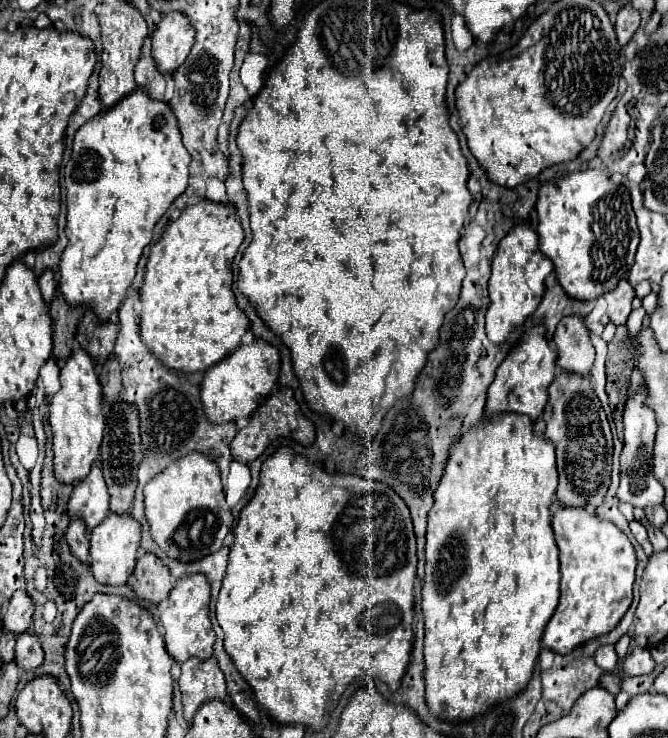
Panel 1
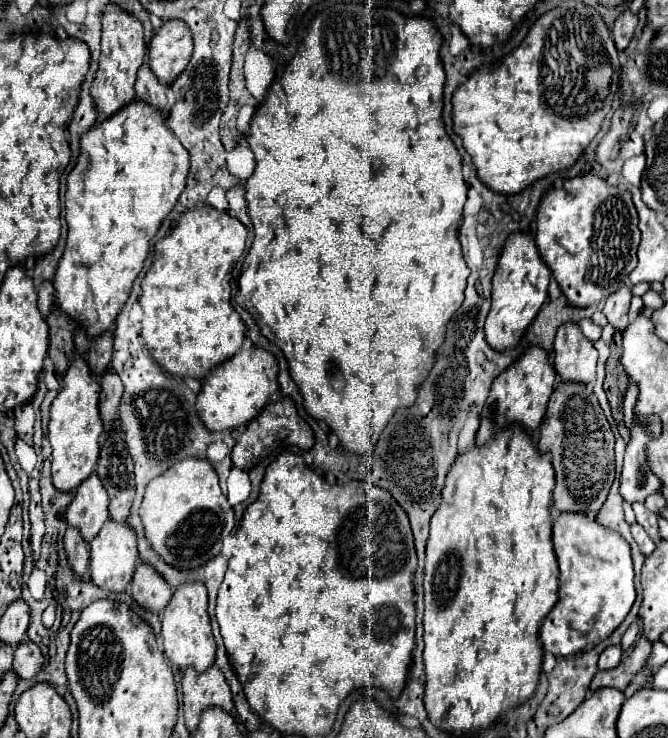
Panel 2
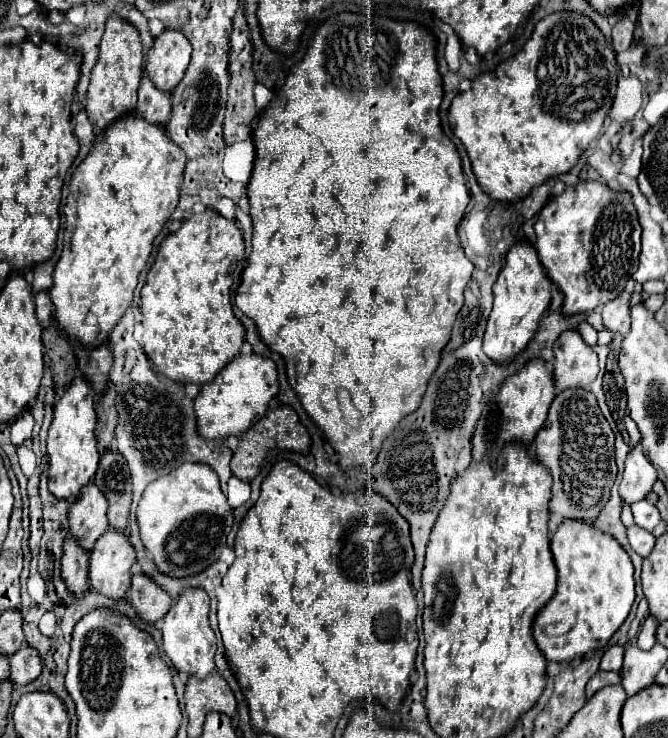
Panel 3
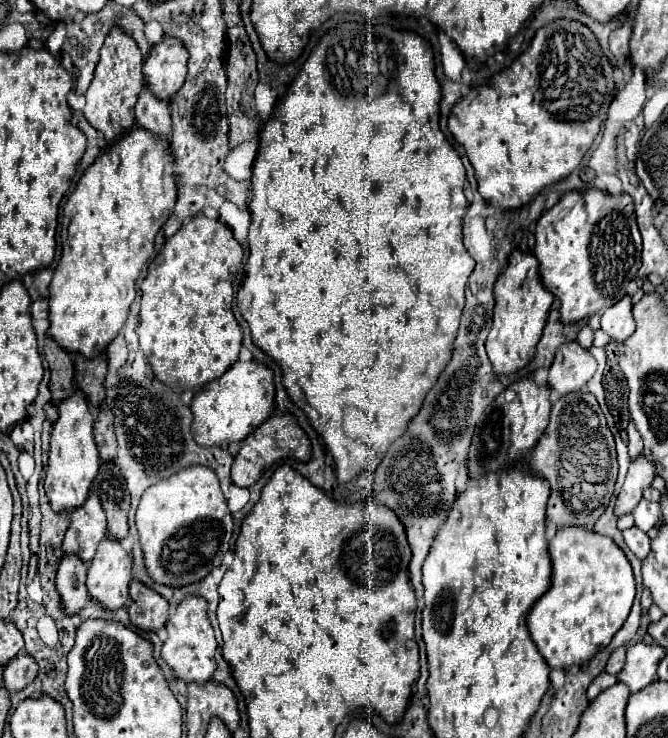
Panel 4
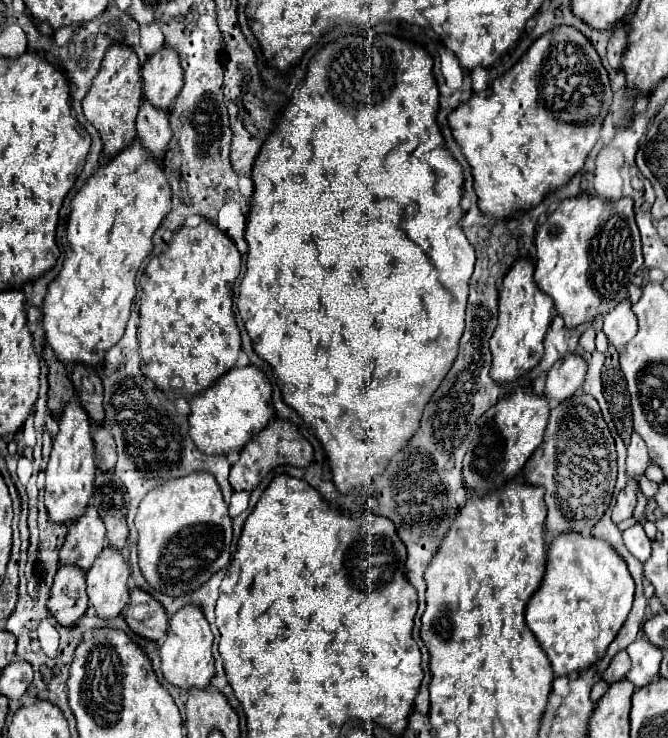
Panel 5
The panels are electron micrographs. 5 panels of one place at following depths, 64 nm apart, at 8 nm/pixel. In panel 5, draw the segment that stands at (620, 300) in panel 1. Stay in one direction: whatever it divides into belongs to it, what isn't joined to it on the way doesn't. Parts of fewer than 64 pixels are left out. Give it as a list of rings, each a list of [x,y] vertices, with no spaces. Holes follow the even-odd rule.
[[[628,298],[622,300],[610,312],[604,314],[604,326],[602,326],[602,330],[608,336],[610,344],[614,344],[616,348],[626,346],[636,336],[638,322],[636,322],[636,316],[632,312],[632,302]]]

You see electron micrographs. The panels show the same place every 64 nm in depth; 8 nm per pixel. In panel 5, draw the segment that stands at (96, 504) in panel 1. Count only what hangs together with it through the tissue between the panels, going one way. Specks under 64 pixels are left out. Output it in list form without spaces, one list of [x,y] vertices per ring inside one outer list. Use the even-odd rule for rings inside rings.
[[[88,506],[80,518],[70,522],[68,536],[60,548],[60,564],[76,564],[88,570],[104,544],[104,522],[96,506]]]

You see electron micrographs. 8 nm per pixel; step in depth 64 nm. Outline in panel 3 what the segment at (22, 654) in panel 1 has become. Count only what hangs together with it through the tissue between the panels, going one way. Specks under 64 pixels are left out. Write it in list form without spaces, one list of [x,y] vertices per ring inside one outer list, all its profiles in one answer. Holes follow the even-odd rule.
[[[22,646],[10,656],[10,680],[14,684],[28,684],[42,672],[40,654],[32,646]]]

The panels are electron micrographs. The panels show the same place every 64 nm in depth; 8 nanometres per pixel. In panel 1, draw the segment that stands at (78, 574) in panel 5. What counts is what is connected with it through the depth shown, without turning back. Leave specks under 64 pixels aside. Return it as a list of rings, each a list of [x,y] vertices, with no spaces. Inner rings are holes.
[[[80,518],[70,520],[68,532],[66,532],[66,540],[68,540],[68,544],[70,544],[72,554],[78,556],[78,560],[88,562],[88,548],[90,548],[88,528],[86,528],[86,524],[84,524]]]

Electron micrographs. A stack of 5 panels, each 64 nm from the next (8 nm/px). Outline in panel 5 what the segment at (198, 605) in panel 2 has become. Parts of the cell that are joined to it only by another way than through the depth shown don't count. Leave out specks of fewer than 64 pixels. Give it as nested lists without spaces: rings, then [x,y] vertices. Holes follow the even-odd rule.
[[[186,604],[182,606],[168,624],[168,634],[164,644],[160,646],[160,660],[162,660],[162,672],[164,678],[178,686],[178,688],[206,688],[214,676],[214,658],[212,658],[212,644],[214,634],[210,630],[210,624],[206,616],[202,614],[202,608],[198,604]]]

